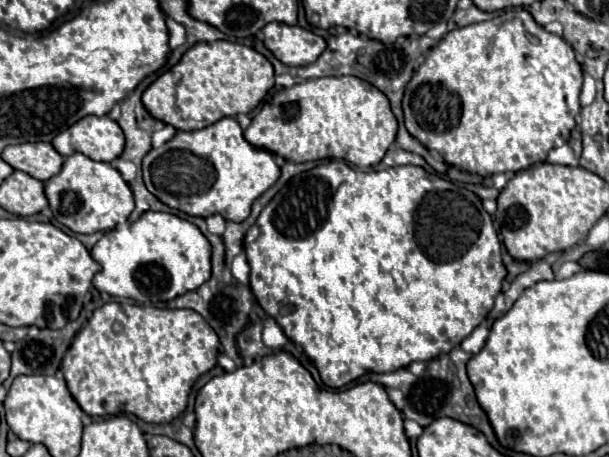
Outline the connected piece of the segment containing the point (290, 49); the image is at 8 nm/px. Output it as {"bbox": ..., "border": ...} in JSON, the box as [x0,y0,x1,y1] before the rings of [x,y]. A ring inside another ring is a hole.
{"bbox":[262,23,326,67],"border":[[[266,23],[262,33],[266,49],[270,49],[278,61],[292,67],[314,63],[326,47],[322,37],[298,25],[290,27],[284,23]]]}

